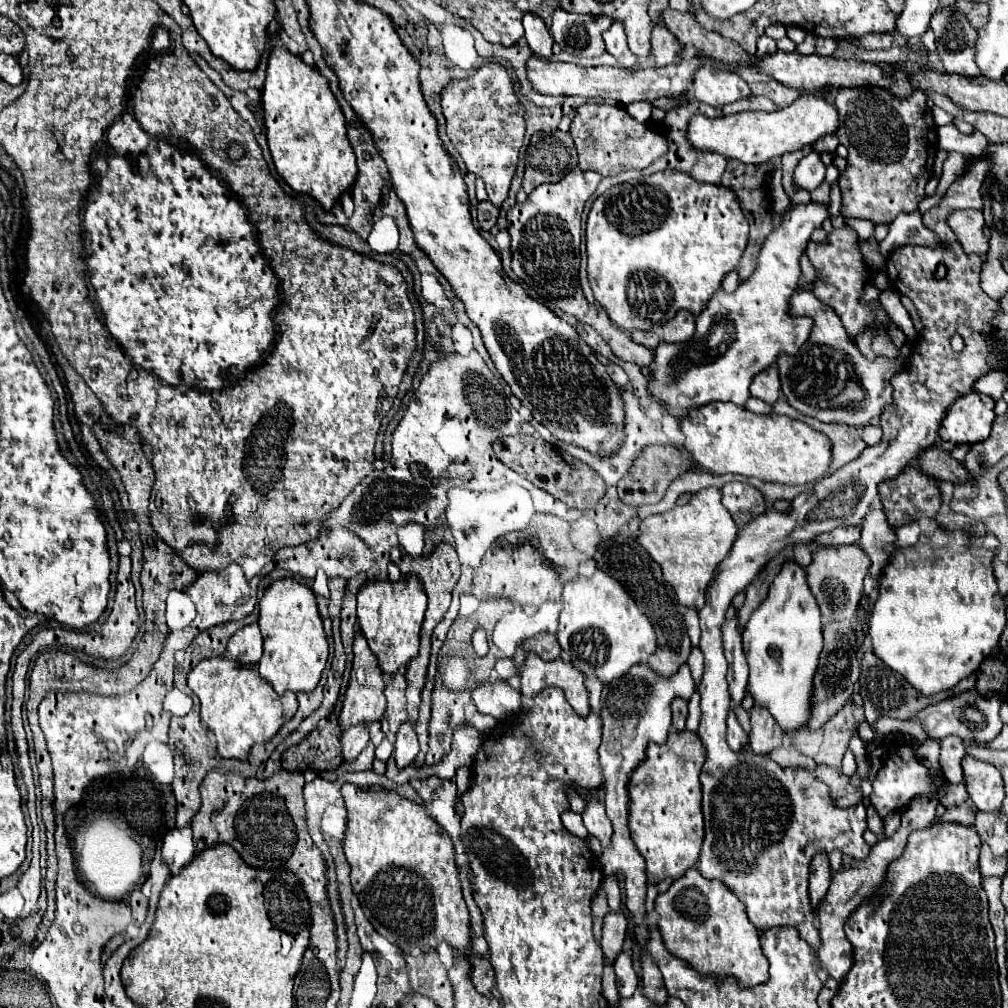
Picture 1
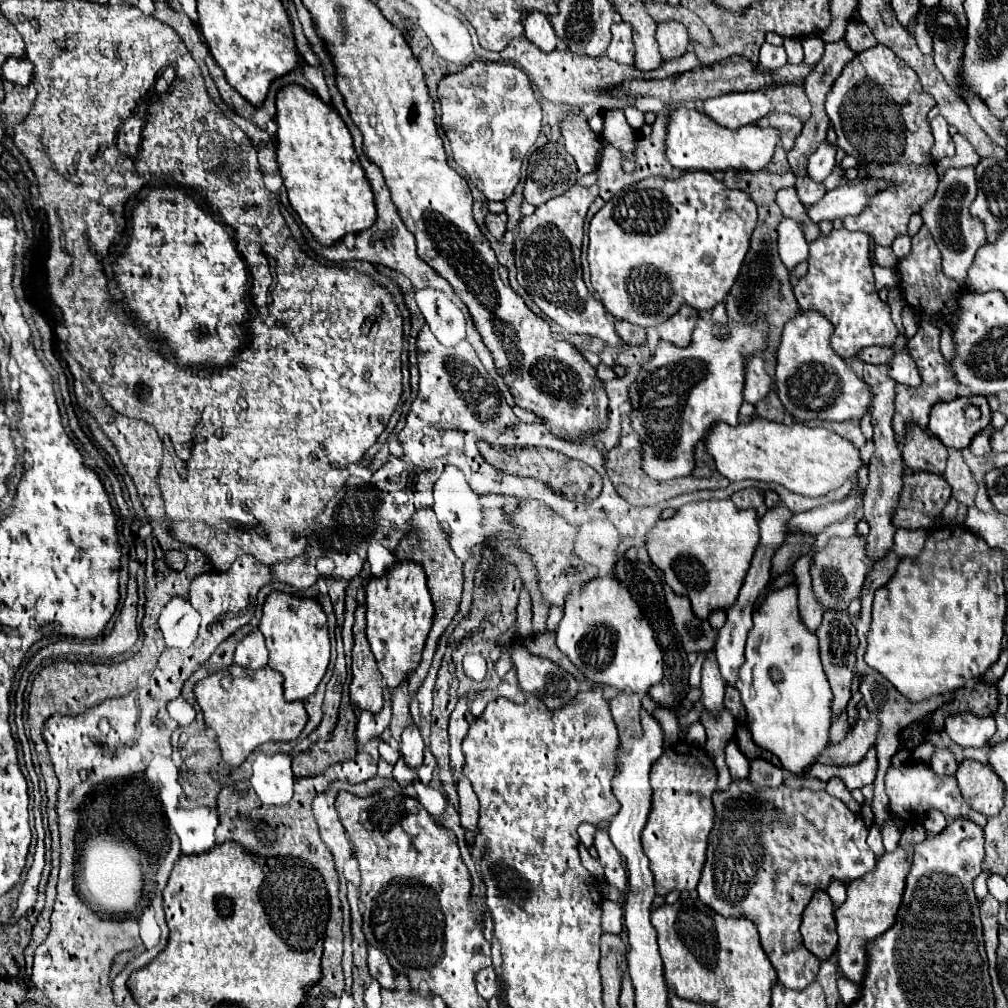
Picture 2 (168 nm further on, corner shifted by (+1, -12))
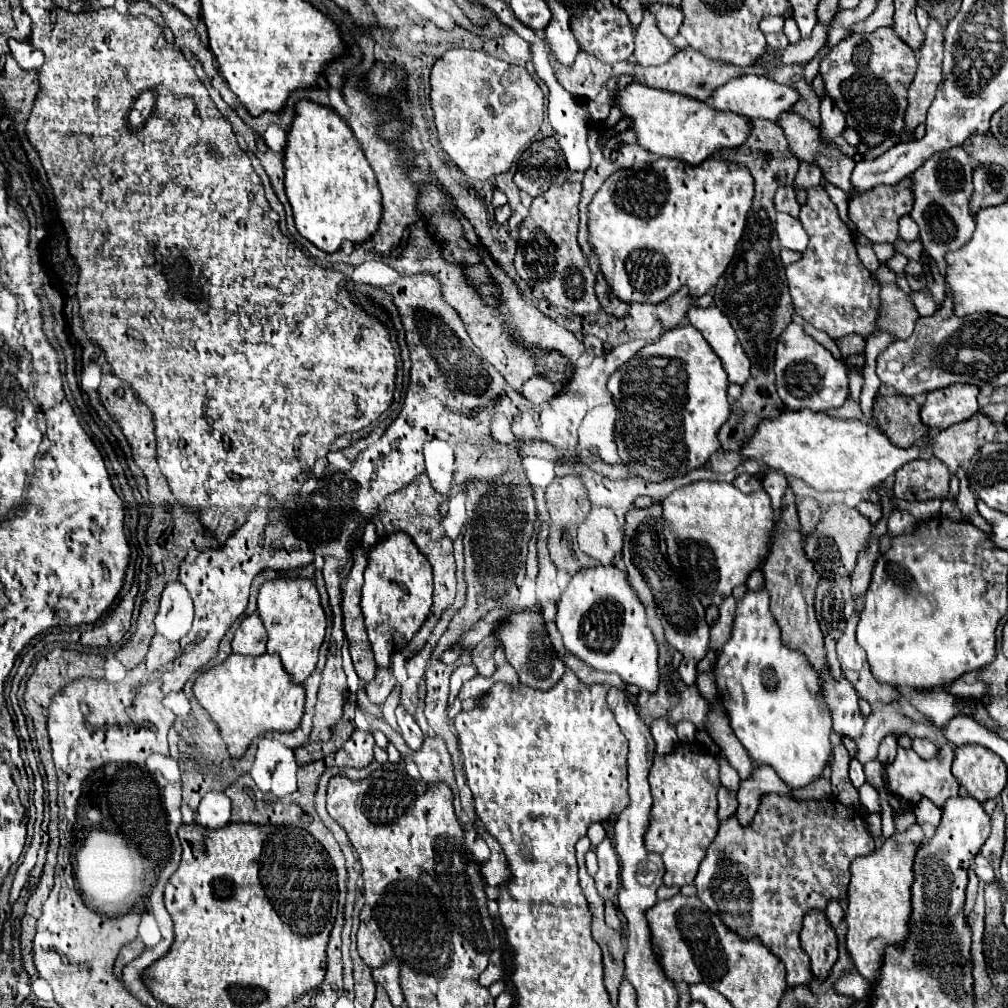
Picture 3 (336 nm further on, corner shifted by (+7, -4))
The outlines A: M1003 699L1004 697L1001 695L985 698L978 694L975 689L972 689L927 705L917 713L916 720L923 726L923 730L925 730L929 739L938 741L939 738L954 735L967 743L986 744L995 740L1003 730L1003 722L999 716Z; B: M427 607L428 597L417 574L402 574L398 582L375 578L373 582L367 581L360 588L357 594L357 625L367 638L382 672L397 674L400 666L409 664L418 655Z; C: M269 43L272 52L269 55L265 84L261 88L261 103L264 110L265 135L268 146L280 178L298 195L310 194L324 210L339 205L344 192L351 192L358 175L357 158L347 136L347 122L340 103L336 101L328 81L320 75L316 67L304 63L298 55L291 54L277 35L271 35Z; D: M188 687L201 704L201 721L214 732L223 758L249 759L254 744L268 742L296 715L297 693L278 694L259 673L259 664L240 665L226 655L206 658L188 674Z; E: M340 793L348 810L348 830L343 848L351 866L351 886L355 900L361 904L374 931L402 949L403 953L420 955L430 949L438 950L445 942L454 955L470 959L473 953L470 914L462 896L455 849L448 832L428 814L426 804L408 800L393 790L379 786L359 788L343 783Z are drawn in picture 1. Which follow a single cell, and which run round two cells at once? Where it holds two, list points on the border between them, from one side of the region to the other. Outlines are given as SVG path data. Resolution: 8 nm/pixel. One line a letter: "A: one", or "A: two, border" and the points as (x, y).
A: one
B: one
C: one
D: one
E: one

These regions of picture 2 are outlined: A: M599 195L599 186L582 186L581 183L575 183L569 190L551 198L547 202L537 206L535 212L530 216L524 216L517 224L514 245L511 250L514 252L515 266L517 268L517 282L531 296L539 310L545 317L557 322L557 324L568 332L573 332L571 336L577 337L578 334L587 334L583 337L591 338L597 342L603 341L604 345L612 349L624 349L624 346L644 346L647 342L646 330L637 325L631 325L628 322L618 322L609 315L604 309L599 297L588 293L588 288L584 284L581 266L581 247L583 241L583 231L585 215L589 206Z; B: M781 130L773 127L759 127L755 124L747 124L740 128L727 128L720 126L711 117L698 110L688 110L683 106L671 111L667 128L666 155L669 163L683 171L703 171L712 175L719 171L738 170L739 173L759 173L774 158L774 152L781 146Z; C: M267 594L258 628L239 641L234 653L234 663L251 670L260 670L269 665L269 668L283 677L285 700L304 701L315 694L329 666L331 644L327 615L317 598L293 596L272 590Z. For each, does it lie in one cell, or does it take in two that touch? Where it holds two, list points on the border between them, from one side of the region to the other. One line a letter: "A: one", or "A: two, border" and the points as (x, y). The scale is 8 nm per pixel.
A: two, border (616, 321), (613, 324), (615, 333), (626, 344)
B: one
C: two, border (258, 628), (265, 643), (268, 664)

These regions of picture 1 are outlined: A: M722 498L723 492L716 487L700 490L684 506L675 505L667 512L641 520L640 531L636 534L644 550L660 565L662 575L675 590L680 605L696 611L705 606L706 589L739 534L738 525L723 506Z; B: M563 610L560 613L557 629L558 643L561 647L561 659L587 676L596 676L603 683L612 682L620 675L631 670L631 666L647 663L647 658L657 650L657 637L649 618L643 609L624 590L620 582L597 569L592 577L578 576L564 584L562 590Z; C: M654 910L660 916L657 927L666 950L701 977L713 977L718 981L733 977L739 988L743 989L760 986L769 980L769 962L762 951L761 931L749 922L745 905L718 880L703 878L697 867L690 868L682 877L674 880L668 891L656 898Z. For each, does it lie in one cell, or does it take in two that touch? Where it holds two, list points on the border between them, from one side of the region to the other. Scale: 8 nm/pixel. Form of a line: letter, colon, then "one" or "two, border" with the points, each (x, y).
A: one
B: one
C: one

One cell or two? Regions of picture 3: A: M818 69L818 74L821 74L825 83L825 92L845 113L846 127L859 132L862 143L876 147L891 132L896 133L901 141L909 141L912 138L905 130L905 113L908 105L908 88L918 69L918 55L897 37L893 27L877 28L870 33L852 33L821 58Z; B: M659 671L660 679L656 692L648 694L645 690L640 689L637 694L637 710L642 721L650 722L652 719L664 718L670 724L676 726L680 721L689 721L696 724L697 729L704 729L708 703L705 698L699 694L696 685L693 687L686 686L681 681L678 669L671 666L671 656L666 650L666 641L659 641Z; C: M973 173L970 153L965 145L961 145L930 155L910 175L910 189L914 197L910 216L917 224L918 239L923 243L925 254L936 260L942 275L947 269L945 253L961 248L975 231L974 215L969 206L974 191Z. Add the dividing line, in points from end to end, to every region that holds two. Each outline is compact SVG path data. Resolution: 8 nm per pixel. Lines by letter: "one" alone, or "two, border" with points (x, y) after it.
A: one
B: one
C: one

